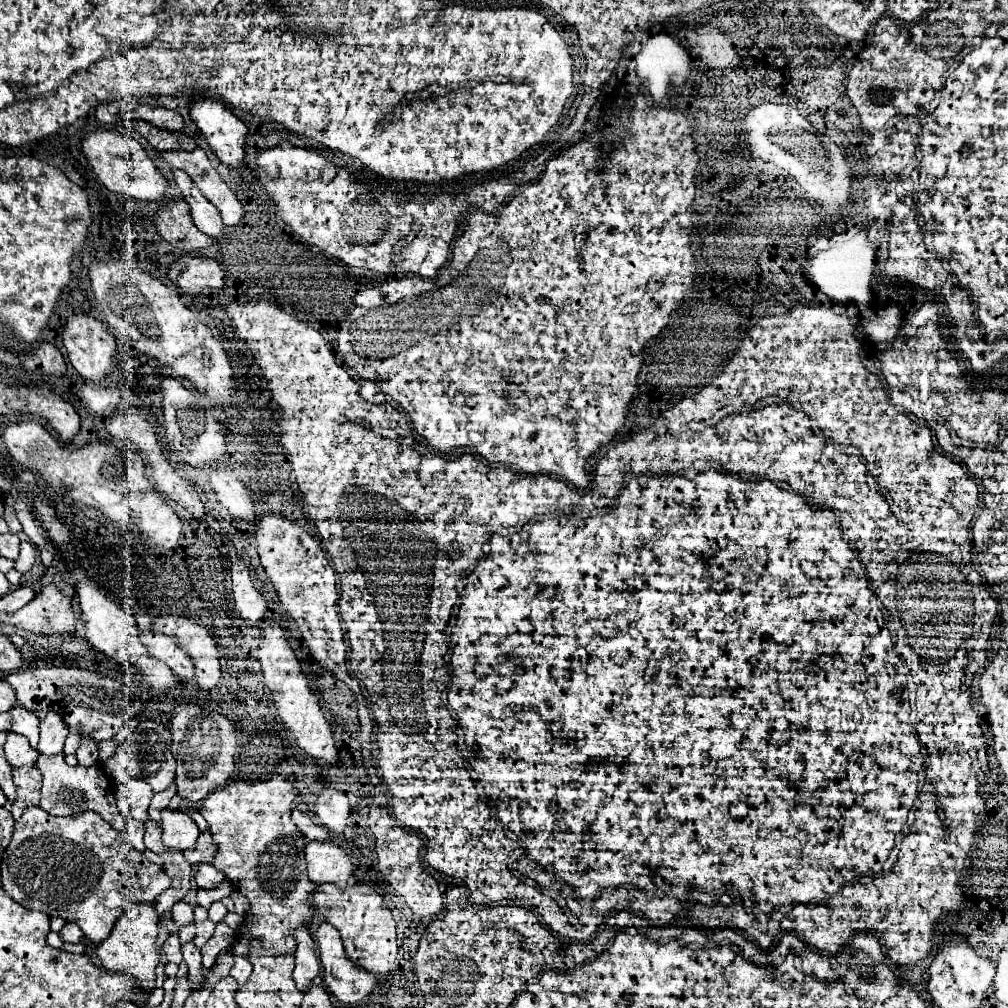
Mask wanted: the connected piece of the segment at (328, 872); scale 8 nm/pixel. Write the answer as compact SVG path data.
M312 841L306 845L308 877L316 885L334 883L344 889L354 875L354 865L346 851L332 841Z

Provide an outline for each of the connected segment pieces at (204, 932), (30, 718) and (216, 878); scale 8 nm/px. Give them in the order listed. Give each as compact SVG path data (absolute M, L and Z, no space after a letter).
M194 907L194 923L196 923L196 929L198 929L198 935L196 935L196 939L194 939L194 943L198 945L198 947L202 947L212 935L214 935L214 923L208 919L208 911L204 909L204 907Z
M16 705L12 711L10 711L12 719L14 719L14 727L12 731L16 733L22 733L28 737L28 743L32 749L36 749L38 745L38 717L26 709L20 709L20 705Z
M200 863L198 873L196 873L194 879L196 879L196 885L200 889L214 889L224 881L224 875L212 863Z

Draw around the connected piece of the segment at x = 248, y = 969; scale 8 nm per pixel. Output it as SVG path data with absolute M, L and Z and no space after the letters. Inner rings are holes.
M236 955L234 959L236 959L236 963L234 963L234 967L232 967L230 975L238 981L238 985L244 985L244 983L246 983L246 979L250 977L250 973L252 973L252 965L250 965L250 961L248 961L246 957Z

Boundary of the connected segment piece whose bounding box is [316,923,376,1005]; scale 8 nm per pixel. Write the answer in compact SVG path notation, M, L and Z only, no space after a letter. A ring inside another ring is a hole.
M320 923L316 931L320 961L324 969L324 985L342 1003L360 1003L376 985L376 975L354 965L342 945L340 933L330 923Z

